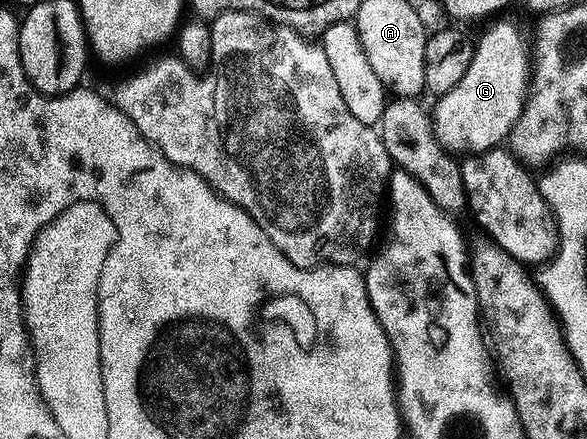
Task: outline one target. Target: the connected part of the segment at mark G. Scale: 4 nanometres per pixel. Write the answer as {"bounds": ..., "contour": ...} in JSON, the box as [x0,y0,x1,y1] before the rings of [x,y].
{"bounds":[431,25,530,155],"contour":[[[492,25],[480,41],[475,42],[472,50],[472,62],[466,67],[466,75],[462,75],[462,83],[458,87],[446,91],[439,96],[436,110],[431,110],[432,124],[436,137],[445,149],[456,155],[475,155],[487,153],[495,149],[511,133],[513,125],[520,117],[526,100],[526,90],[530,85],[530,65],[524,62],[524,49],[520,46],[520,33],[512,25]]]}

